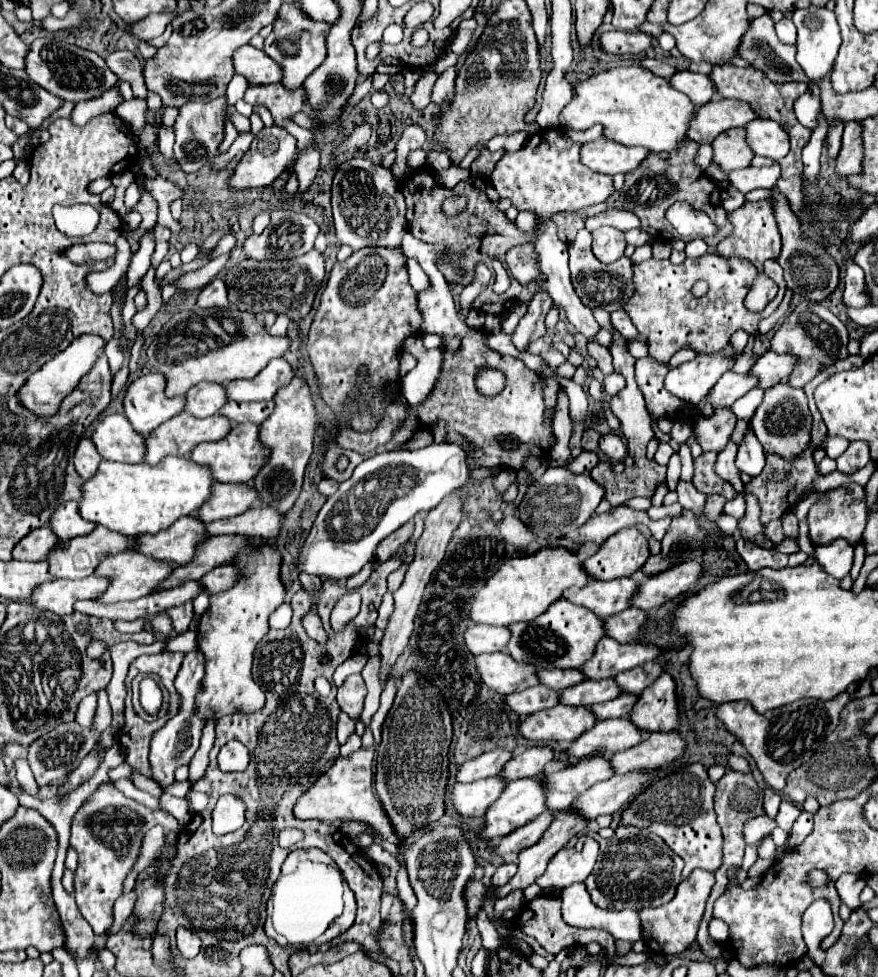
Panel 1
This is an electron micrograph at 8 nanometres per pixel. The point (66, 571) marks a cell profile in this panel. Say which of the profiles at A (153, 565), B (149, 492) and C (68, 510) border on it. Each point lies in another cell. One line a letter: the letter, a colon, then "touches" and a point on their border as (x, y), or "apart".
A: touches (110, 556)
B: touches (116, 531)
C: touches (80, 535)

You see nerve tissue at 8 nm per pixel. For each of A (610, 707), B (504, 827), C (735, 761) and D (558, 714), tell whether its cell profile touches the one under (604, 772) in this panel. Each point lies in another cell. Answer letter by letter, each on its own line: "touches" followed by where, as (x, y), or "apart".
A: apart
B: touches (546, 791)
C: apart
D: apart

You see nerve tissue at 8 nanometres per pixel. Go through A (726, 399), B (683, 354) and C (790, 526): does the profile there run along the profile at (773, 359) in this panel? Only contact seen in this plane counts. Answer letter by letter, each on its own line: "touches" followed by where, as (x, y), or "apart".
A: touches (755, 377)
B: apart
C: apart

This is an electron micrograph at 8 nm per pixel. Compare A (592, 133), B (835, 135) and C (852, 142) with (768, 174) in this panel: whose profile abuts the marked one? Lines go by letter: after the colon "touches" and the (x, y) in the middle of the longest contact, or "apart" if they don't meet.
A: apart
B: apart
C: apart

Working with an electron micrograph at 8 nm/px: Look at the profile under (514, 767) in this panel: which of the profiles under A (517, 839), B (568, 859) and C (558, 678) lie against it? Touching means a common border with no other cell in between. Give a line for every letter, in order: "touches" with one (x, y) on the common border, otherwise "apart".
A: apart
B: apart
C: apart

